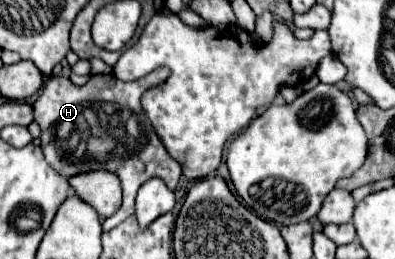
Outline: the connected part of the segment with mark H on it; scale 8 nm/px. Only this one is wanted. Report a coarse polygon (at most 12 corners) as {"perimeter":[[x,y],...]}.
{"perimeter":[[170,69],[84,87],[50,75],[34,101],[46,161],[64,177],[120,177],[114,229],[142,183],[178,185],[140,97]]}

